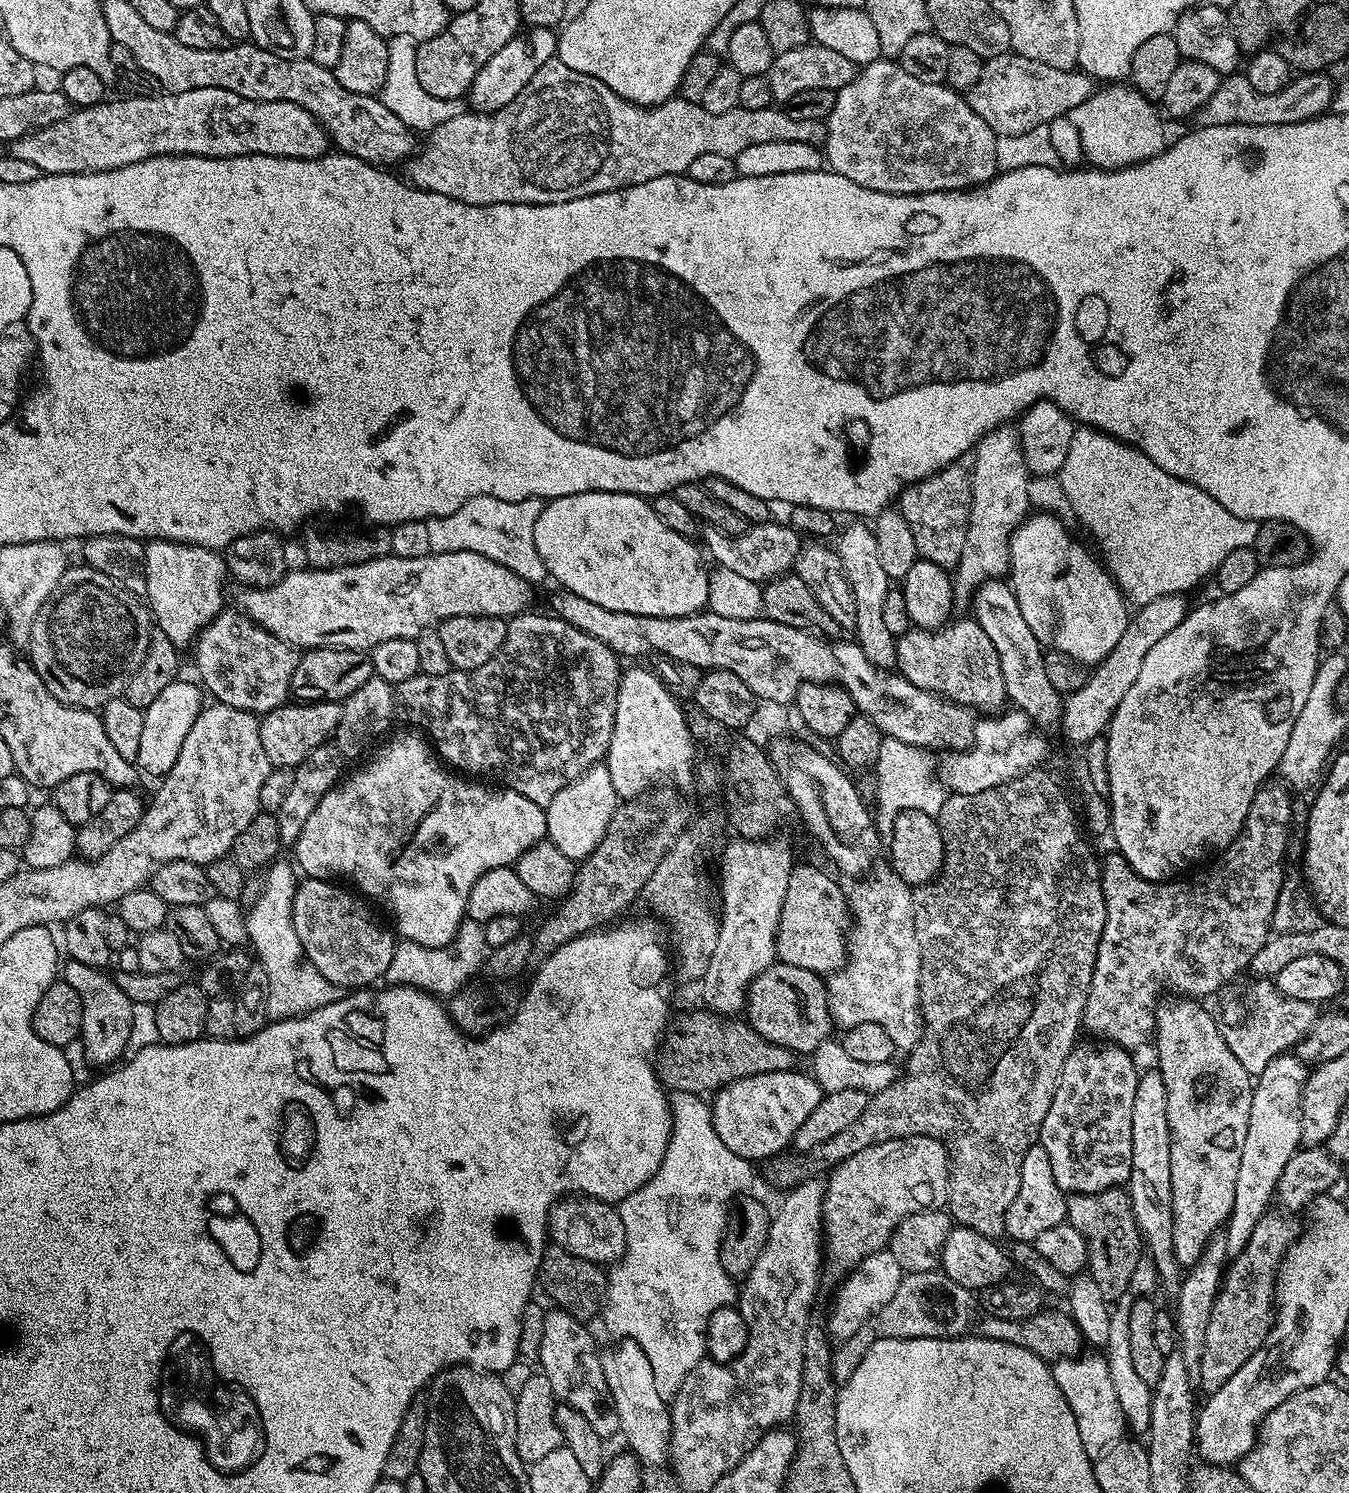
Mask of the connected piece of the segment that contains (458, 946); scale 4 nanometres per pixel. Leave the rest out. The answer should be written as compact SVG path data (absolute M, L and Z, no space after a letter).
M465 918L458 934L441 948L418 946L418 942L401 939L394 950L394 958L390 958L386 980L392 986L417 988L437 998L450 998L475 977L472 975L476 971L479 973L483 969L489 948L484 937L484 925Z

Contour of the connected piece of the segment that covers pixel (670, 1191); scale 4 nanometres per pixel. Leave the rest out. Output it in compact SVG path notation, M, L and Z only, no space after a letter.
M672 1092L668 1105L672 1111L672 1133L670 1134L670 1142L666 1150L666 1158L662 1158L662 1166L658 1166L655 1174L637 1192L621 1200L618 1205L622 1226L626 1226L626 1250L624 1251L624 1259L619 1261L607 1273L608 1289L607 1296L604 1299L602 1319L604 1318L605 1326L616 1335L616 1338L632 1340L643 1350L646 1358L650 1360L650 1370L654 1370L654 1387L658 1389L658 1394L662 1399L671 1401L672 1397L678 1394L686 1374L690 1374L690 1370L697 1368L700 1361L705 1359L707 1324L710 1322L711 1315L720 1307L737 1303L738 1284L722 1268L720 1243L724 1237L724 1228L728 1225L728 1209L732 1201L745 1190L751 1189L748 1187L752 1184L752 1168L754 1168L754 1164L753 1161L734 1154L734 1150L730 1150L730 1146L726 1146L726 1142L722 1142L722 1138L718 1138L718 1130L714 1130L714 1122L712 1121L712 1109L709 1101L703 1095L694 1092Z

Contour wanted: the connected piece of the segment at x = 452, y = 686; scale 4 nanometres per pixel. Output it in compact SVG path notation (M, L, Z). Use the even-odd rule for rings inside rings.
M521 614L508 620L506 642L502 642L498 654L494 654L486 666L478 666L478 670L453 670L441 676L421 674L397 684L373 675L371 680L358 686L358 690L354 690L354 694L340 704L338 726L328 740L310 750L306 759L292 769L294 783L290 785L282 806L278 806L274 814L281 841L295 842L299 838L302 826L306 826L310 814L314 814L318 802L322 802L329 790L335 788L353 767L356 740L368 740L386 731L395 720L405 720L408 726L417 729L425 728L420 730L426 733L445 765L476 778L489 776L492 779L489 781L514 790L522 794L522 798L530 798L530 802L541 806L547 806L554 794L562 790L562 786L574 782L574 778L601 763L607 757L610 734L614 730L616 699L622 675L621 657L610 650L610 646L598 642L598 638L590 638L590 634L554 615L528 615L532 614Z

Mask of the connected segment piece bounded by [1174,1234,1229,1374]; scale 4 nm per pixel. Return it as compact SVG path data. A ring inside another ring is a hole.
M1213 1235L1200 1251L1195 1264L1187 1269L1186 1275L1178 1285L1180 1293L1176 1296L1174 1319L1178 1333L1178 1350L1184 1356L1189 1373L1196 1374L1200 1370L1200 1359L1206 1342L1206 1326L1210 1324L1210 1310L1216 1301L1216 1293L1220 1291L1222 1269L1229 1259L1224 1236Z

